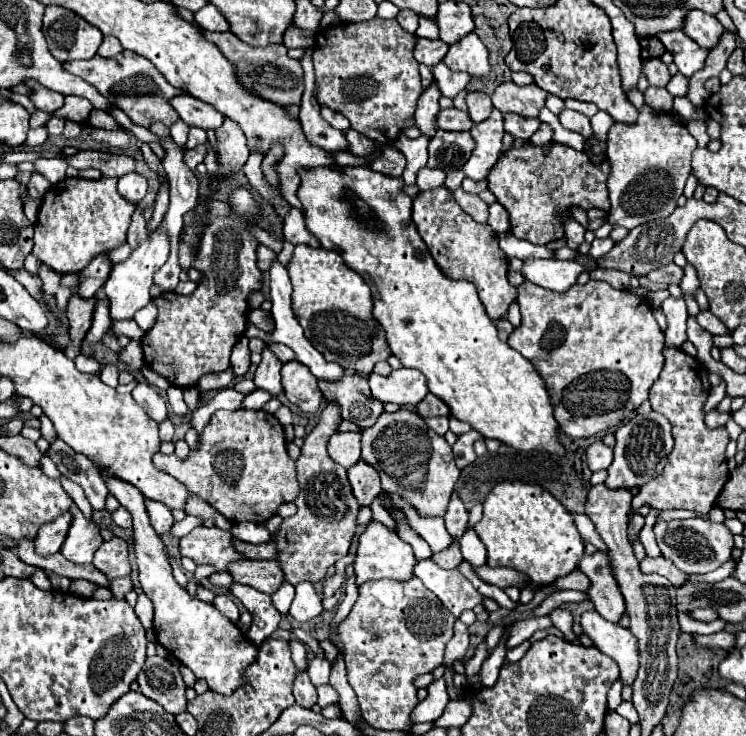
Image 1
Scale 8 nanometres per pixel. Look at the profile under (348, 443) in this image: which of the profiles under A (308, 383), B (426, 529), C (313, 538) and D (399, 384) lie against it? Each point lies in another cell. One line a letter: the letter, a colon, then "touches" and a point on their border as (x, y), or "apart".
A: apart
B: apart
C: touches (329, 454)
D: apart

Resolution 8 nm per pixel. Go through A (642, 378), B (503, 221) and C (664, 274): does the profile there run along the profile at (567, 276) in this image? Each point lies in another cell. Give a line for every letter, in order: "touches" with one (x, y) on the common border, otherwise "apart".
A: touches (547, 288)
B: apart
C: apart

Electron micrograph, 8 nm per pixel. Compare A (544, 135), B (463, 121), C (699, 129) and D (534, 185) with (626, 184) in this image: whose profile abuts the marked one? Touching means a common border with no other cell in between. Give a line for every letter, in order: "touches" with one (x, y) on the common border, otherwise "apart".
A: apart
B: apart
C: touches (691, 134)
D: touches (607, 185)

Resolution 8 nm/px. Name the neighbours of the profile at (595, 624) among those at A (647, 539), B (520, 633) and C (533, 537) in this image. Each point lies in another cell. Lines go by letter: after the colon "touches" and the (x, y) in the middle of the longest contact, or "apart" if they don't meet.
A: apart
B: apart
C: apart

